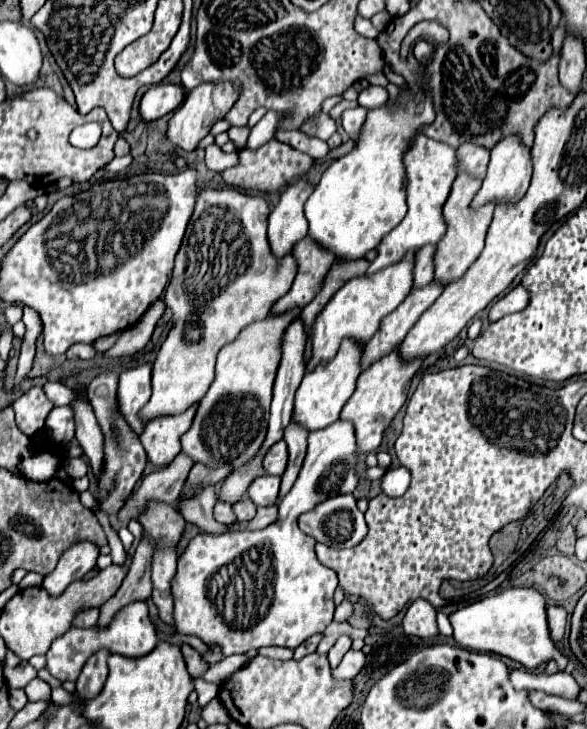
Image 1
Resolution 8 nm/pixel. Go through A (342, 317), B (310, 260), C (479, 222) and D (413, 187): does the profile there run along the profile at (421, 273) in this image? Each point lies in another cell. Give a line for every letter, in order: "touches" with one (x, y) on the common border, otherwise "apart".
A: touches (411, 271)
B: apart
C: touches (433, 263)
D: touches (425, 246)

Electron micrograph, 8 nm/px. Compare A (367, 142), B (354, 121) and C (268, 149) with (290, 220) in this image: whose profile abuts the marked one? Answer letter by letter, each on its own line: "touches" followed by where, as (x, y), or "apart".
A: touches (304, 212)
B: apart
C: touches (292, 182)

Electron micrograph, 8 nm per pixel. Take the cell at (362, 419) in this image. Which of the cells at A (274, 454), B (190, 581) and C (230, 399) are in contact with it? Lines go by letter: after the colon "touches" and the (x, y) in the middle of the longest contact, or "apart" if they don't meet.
A: apart
B: touches (354, 433)
C: apart

